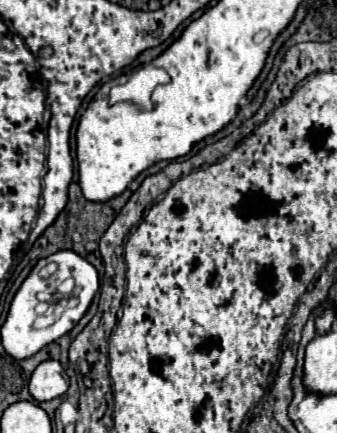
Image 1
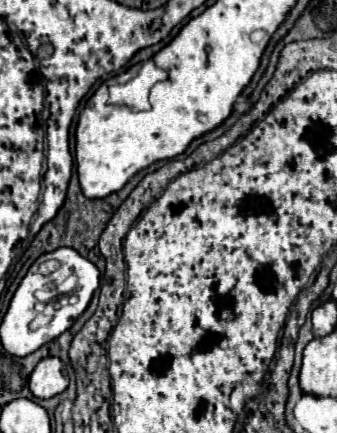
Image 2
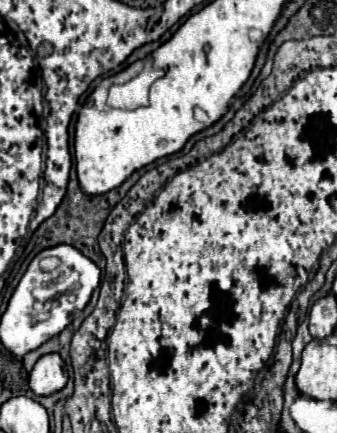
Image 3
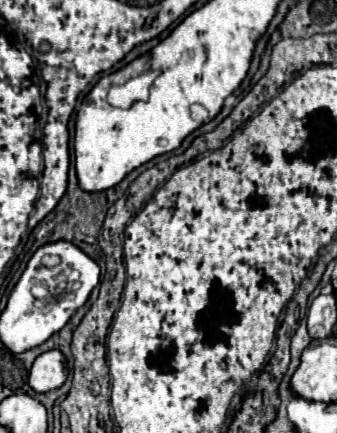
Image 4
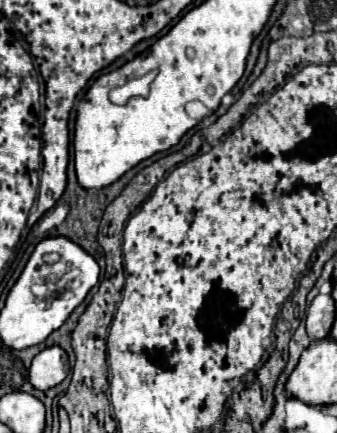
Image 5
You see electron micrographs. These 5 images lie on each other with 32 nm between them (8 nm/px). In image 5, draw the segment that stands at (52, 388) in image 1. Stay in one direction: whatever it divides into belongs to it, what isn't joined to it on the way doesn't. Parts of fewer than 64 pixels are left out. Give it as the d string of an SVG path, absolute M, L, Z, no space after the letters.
M58 344L44 348L40 354L34 356L30 366L30 384L38 390L48 390L60 384L68 374L68 354Z

